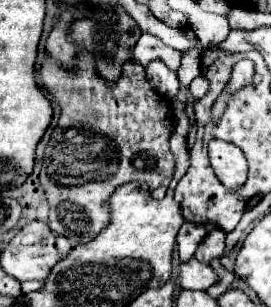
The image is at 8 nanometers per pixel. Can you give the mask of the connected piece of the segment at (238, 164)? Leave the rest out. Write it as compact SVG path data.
M213 139L209 143L209 159L219 181L229 189L237 191L247 181L247 159L233 143Z

